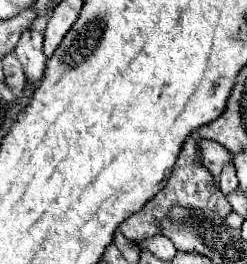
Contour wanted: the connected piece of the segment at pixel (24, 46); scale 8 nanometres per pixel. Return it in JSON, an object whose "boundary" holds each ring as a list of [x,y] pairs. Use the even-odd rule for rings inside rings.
{"boundary":[[[28,29],[22,33],[16,45],[16,55],[22,63],[22,71],[30,83],[36,83],[42,79],[46,69],[46,55],[42,51],[44,33]]]}

